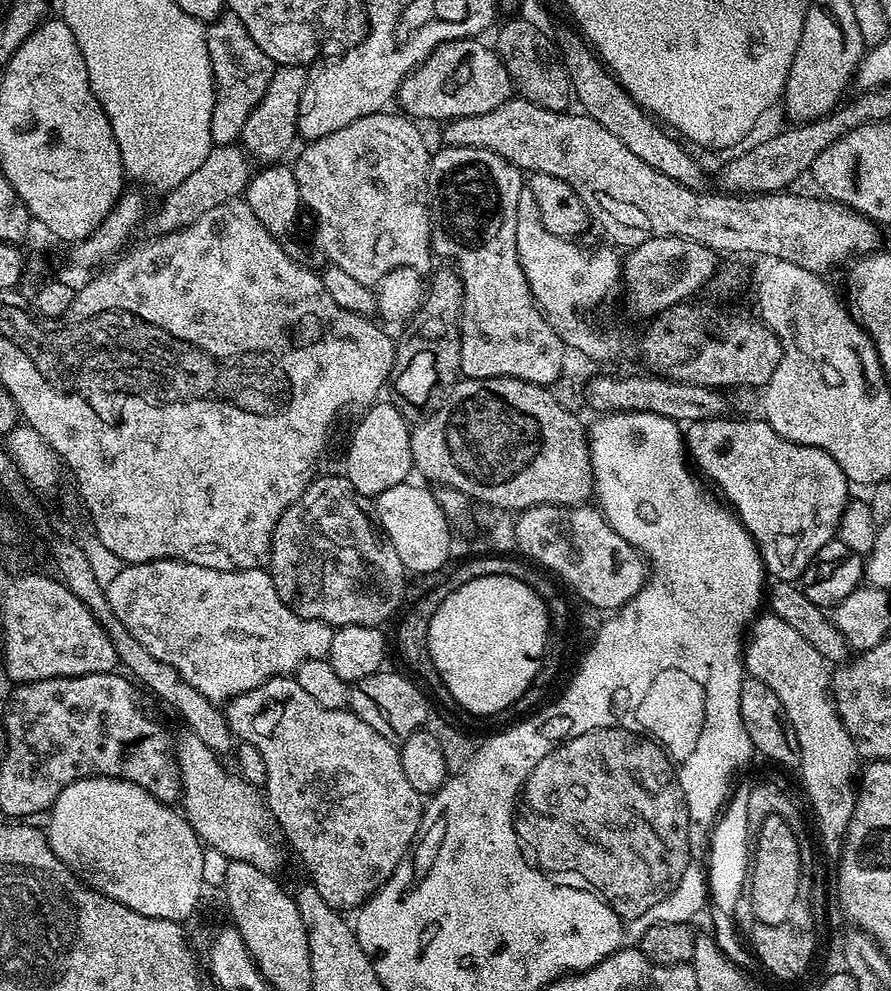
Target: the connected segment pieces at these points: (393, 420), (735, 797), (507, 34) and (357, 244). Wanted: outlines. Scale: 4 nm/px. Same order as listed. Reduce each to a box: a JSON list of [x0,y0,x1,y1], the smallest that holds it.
[[343,403,413,498],[706,785,755,970],[494,18,574,111],[294,110,434,286]]

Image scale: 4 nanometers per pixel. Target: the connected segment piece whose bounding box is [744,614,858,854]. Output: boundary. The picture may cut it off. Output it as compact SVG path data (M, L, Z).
M771 614L757 615L746 640L744 667L747 675L758 682L766 682L766 686L778 694L778 702L782 702L786 718L798 738L798 771L812 799L816 824L824 835L825 846L832 854L839 853L856 805L854 777L858 772L858 757L854 742L836 709L829 661L818 654L802 634L798 634L794 626L786 626L782 618Z

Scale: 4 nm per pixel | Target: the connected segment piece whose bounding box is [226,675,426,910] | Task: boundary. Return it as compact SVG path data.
M291 675L274 676L271 680L262 682L262 686L238 694L233 700L227 701L226 715L233 737L237 741L255 746L258 754L262 754L262 762L266 762L266 782L262 785L262 792L266 797L267 810L271 819L275 823L276 820L280 823L289 846L300 855L300 860L308 871L307 879L316 887L318 894L322 894L322 898L330 902L332 908L359 909L364 901L369 900L375 892L383 888L384 883L394 874L396 867L409 855L412 845L416 842L416 833L420 830L420 819L424 816L425 801L420 792L414 790L414 786L410 786L402 770L399 747L393 741L382 738L382 734L374 730L374 726L366 726L366 722L362 722L362 718L355 716L352 711L343 708L330 710L326 706L318 706L318 702L314 702L314 698L310 698L310 694L306 694L306 690L302 690L302 686L298 686L298 682Z

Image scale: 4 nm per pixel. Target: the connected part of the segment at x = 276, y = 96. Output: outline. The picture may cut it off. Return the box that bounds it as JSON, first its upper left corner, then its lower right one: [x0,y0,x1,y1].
[239,64,307,166]

